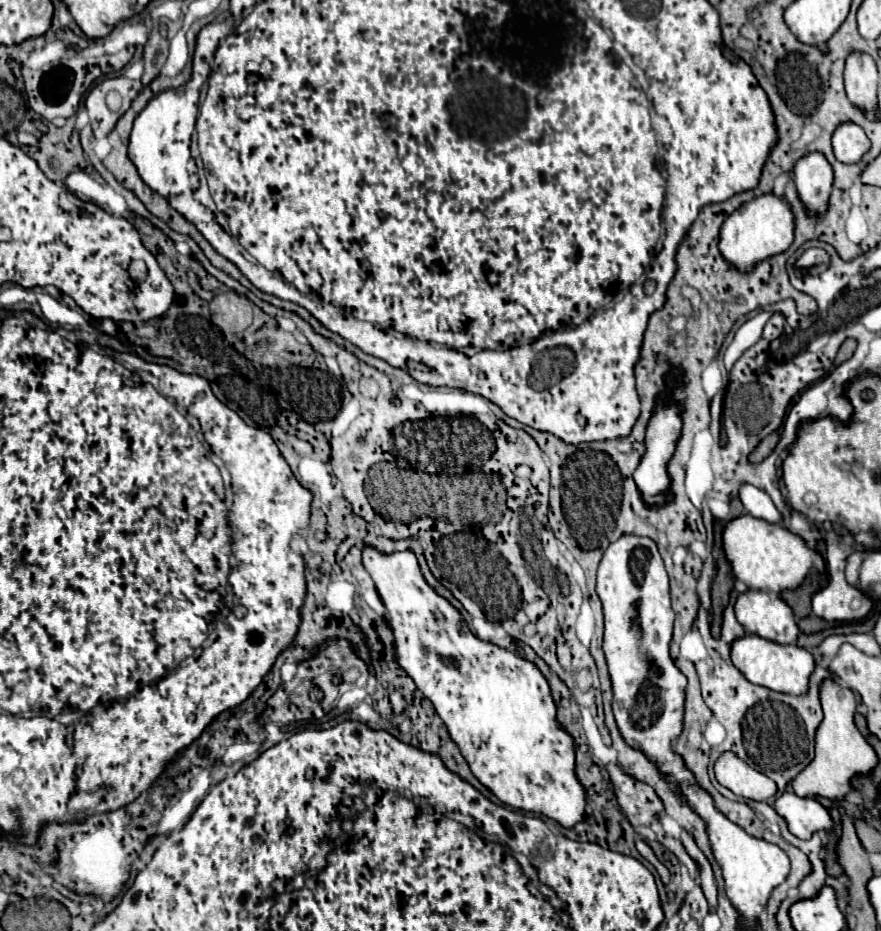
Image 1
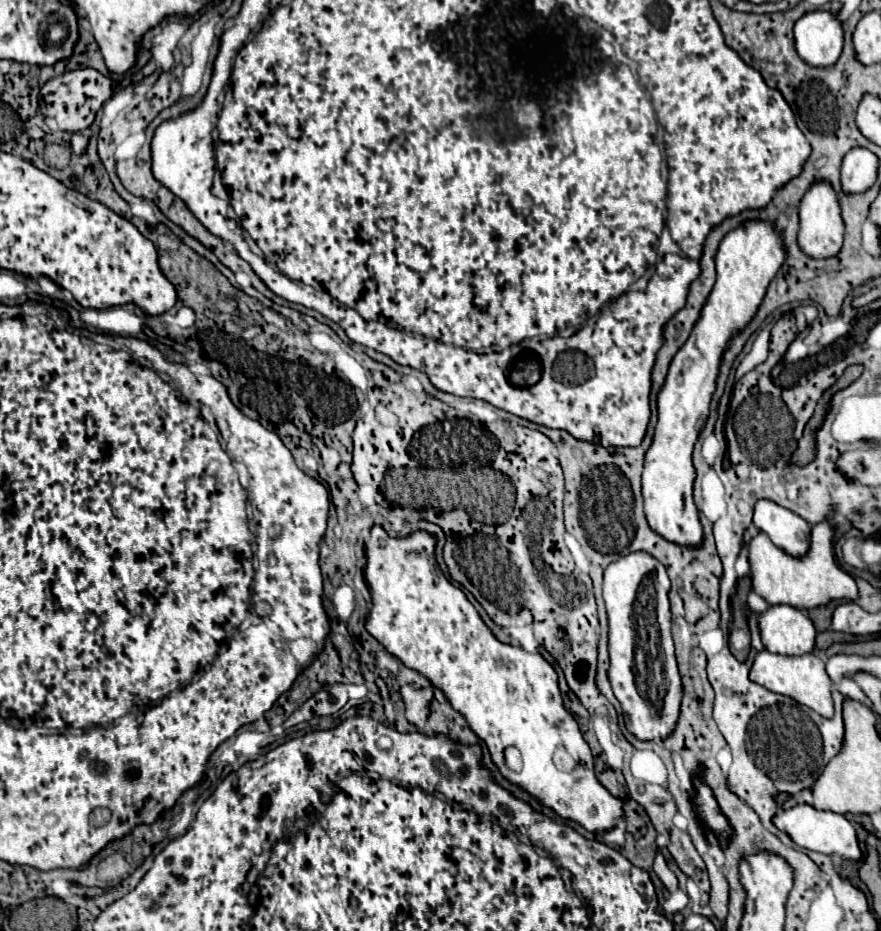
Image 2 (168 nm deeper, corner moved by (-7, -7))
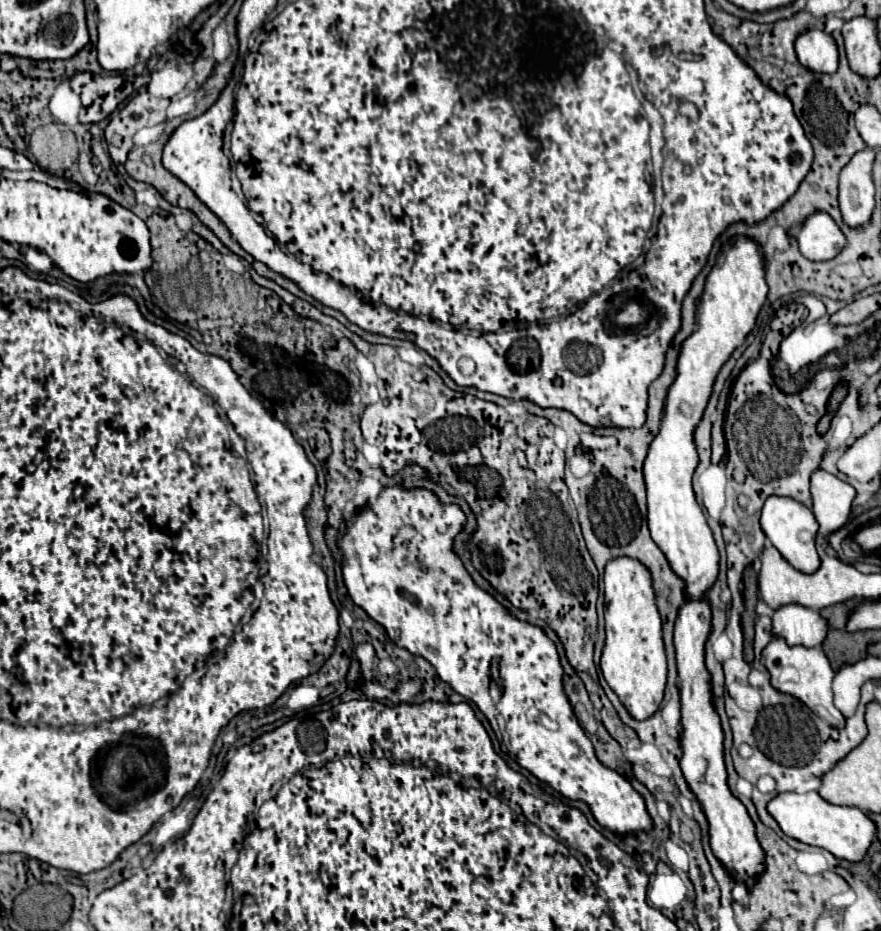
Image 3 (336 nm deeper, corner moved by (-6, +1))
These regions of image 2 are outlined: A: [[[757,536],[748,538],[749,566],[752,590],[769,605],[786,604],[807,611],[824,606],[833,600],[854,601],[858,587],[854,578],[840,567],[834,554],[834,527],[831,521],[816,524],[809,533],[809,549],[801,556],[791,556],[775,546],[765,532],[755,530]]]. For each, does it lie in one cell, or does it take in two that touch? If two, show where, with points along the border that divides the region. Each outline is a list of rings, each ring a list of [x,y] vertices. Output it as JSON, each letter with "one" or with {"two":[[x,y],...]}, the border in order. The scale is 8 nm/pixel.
{"A":"one"}

